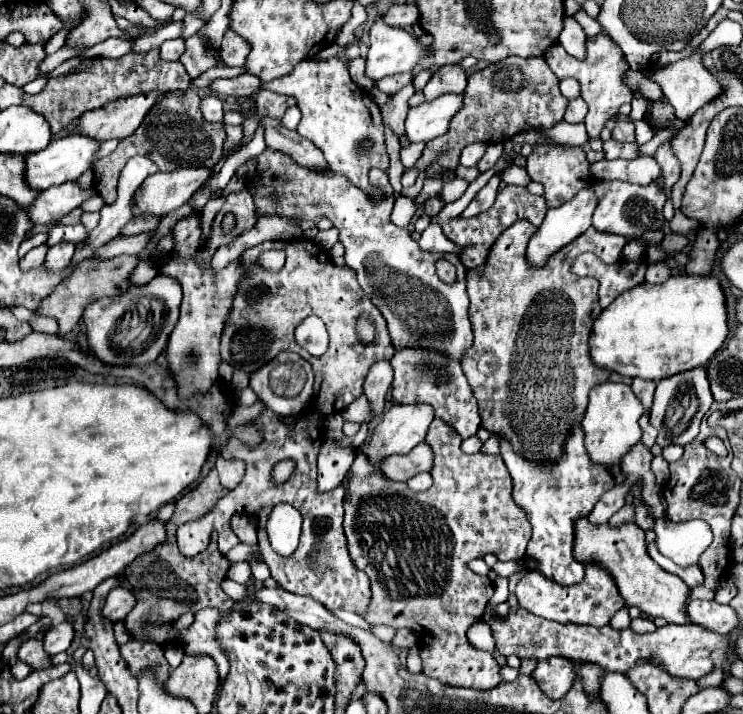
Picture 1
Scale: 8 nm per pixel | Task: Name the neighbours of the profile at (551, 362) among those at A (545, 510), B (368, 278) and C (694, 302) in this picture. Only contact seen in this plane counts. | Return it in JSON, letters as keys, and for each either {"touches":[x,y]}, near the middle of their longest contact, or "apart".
{"A":{"touches":[539,462]},"B":{"touches":[468,314]},"C":{"touches":[588,346]}}

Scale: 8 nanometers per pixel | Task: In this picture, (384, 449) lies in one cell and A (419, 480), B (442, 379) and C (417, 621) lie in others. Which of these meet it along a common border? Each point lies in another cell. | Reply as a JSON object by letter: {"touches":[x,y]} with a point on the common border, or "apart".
{"A":"apart","B":{"touches":[420,401]},"C":{"touches":[368,457]}}

